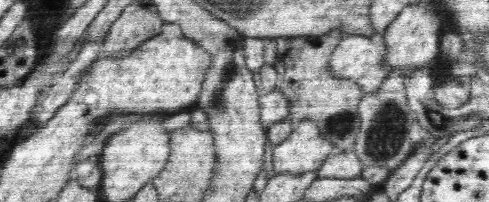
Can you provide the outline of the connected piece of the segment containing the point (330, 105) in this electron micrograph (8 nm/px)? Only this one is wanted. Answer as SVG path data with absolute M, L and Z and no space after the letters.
M335 28L321 36L280 37L274 39L276 60L282 60L285 72L277 88L288 100L288 114L293 128L301 120L314 120L323 133L331 135L331 144L336 152L354 150L357 133L360 130L359 102L363 98L362 88L346 78L335 78L328 71L331 53L345 36Z

